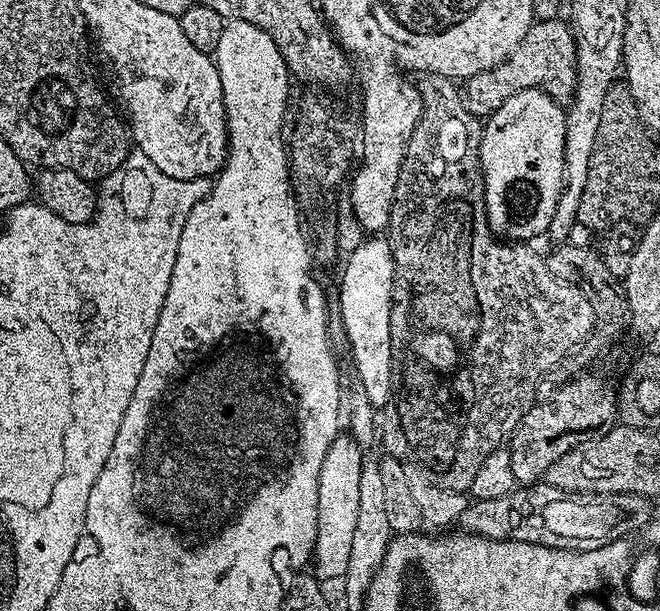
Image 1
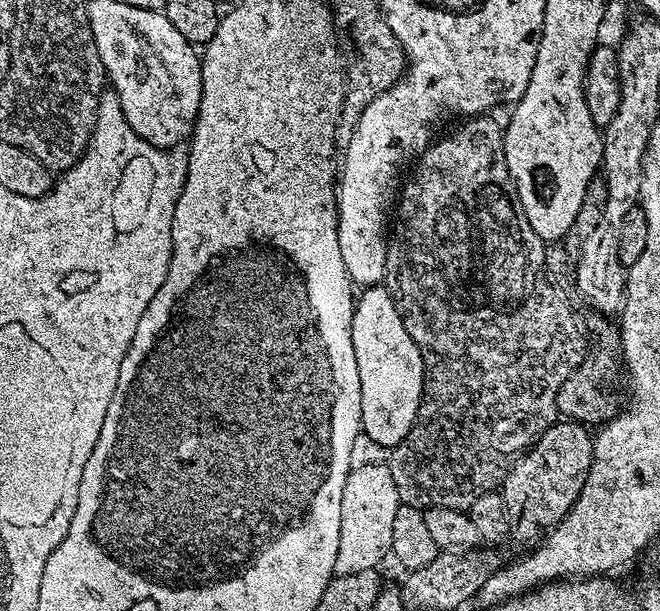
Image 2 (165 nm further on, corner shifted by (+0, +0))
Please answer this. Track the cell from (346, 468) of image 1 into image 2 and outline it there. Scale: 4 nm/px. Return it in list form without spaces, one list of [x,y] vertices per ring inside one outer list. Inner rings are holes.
[[[387,463],[353,468],[342,492],[339,552],[334,574],[356,574],[380,566],[384,556],[391,553],[394,515],[400,508],[400,491]]]

